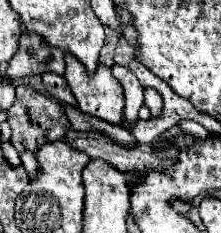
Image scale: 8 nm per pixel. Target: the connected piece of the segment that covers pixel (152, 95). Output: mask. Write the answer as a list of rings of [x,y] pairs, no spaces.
[[[145,88],[145,106],[151,110],[151,116],[161,116],[163,98],[155,88]]]

